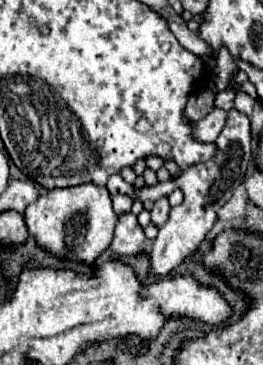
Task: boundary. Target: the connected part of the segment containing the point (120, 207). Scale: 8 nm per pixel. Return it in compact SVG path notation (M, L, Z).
M117 194L117 196L113 196L113 210L115 210L117 214L127 212L127 210L131 208L131 204L133 204L133 200L131 200L127 194Z

